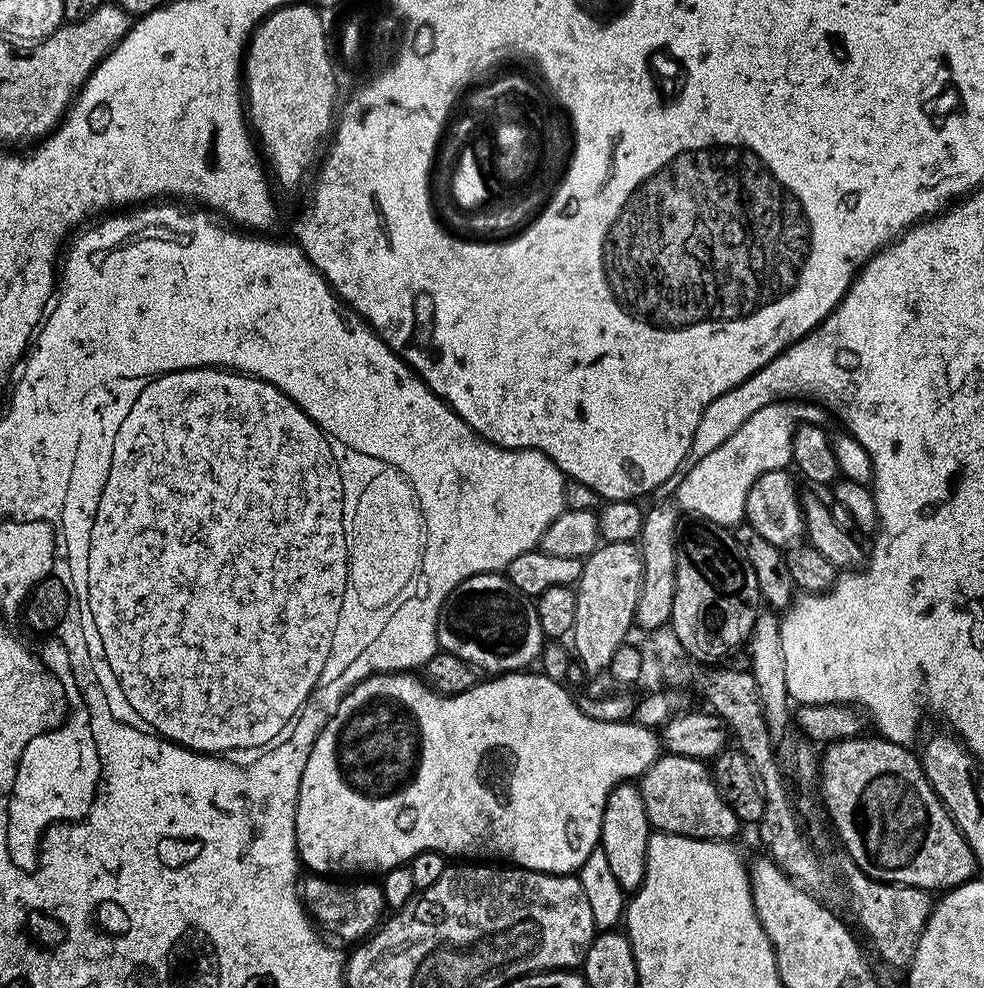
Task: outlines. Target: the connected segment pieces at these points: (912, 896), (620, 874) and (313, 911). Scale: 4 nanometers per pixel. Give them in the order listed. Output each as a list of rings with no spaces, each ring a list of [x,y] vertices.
[[[848,862],[844,868],[844,892],[848,895],[848,908],[856,919],[855,927],[864,931],[863,939],[872,943],[872,948],[892,968],[907,969],[912,962],[912,955],[918,946],[918,938],[926,926],[928,916],[932,913],[934,900],[925,889],[911,888],[905,884],[884,884],[867,876],[857,864]]]
[[[635,783],[619,784],[608,795],[606,810],[602,814],[602,830],[598,846],[606,854],[610,874],[614,874],[614,882],[618,882],[621,892],[635,894],[644,886],[646,866],[650,863],[650,825],[646,806],[642,802],[642,794]]]
[[[308,874],[302,880],[302,899],[309,916],[329,937],[360,942],[371,937],[386,912],[384,891],[368,878],[329,878],[324,874]]]

